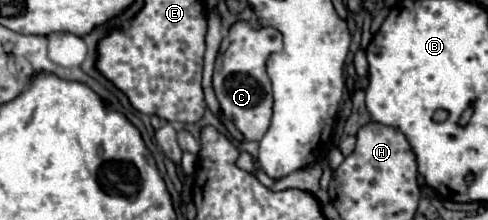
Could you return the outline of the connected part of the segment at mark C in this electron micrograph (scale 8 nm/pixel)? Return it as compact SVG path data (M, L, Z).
M236 22L222 40L214 64L214 92L228 120L244 134L246 140L260 140L272 118L272 88L266 74L266 58L282 48L282 34L274 28L254 28L248 22Z

